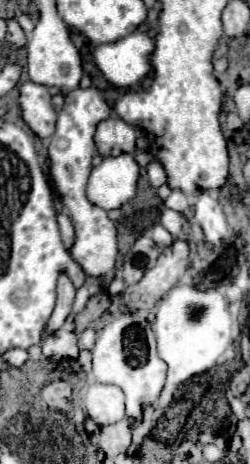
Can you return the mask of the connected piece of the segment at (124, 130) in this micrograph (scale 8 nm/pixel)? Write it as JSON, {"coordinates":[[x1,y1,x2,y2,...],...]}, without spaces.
{"coordinates":[[108,117,106,121,98,123,94,143,102,157,134,153,136,131,120,117]]}

